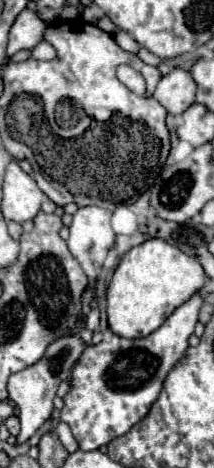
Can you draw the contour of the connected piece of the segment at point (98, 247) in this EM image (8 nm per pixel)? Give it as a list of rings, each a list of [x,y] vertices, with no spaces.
[[[79,207],[69,227],[69,251],[81,263],[91,285],[97,285],[103,259],[115,243],[111,211],[103,207]]]

